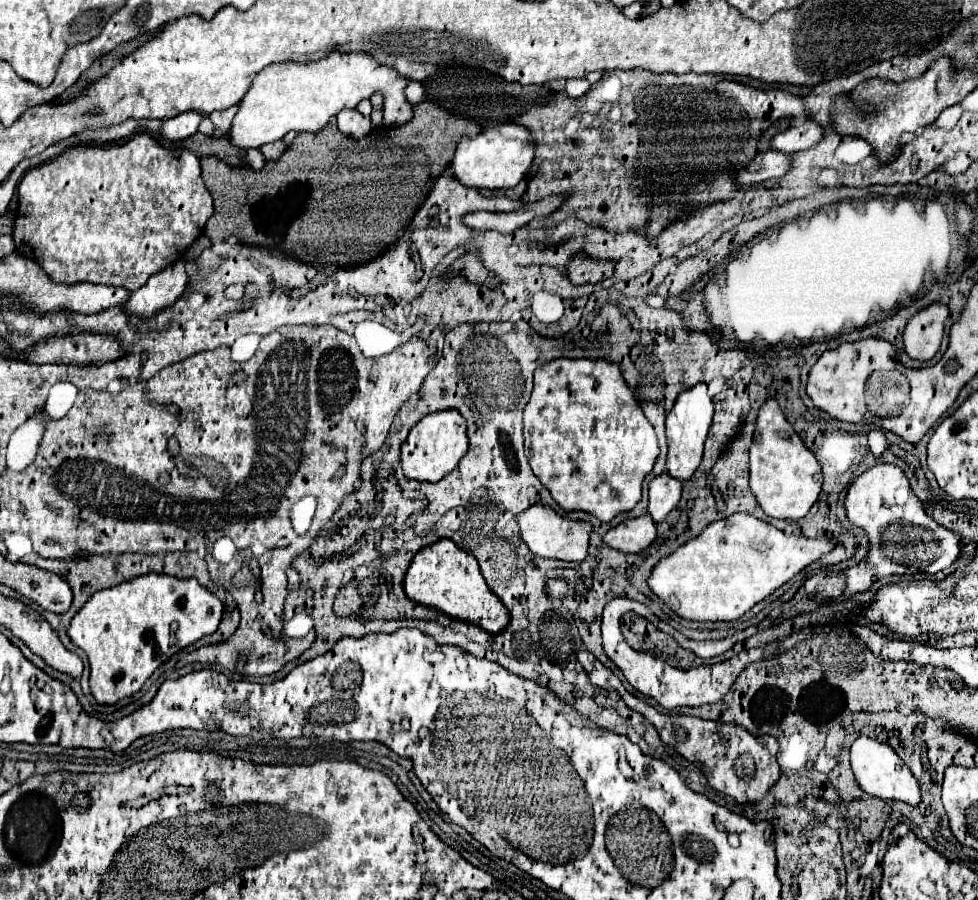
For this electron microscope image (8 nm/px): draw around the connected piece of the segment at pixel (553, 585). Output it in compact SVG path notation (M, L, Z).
M550 578L548 584L546 584L546 592L548 592L550 598L560 600L564 596L564 592L566 592L566 582L562 578Z

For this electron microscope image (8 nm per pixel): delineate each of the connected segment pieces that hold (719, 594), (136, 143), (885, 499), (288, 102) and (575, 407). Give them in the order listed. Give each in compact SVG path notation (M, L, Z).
M732 514L730 518L712 522L700 536L688 540L674 554L662 558L656 564L656 568L652 570L652 576L648 578L648 586L680 618L712 620L712 622L714 620L724 620L724 622L736 620L744 612L748 612L752 606L756 606L758 602L768 598L784 582L794 578L800 570L804 570L812 562L820 560L820 556L828 554L836 544L838 544L838 540L824 538L824 536L820 536L820 538L786 536L782 530L778 530L772 524L766 524L750 514Z
M136 134L132 140L128 140L122 146L104 146L104 148L100 148L100 146L84 146L84 148L76 146L76 148L70 148L64 154L60 154L58 158L28 170L24 174L20 186L18 186L18 198L20 198L20 206L18 206L16 226L14 226L14 242L16 242L18 252L38 260L38 264L46 270L46 274L52 280L66 282L66 284L90 282L90 284L118 286L118 288L126 288L130 292L138 290L142 284L146 284L146 280L152 274L162 272L170 264L178 262L184 256L184 252L188 250L188 246L204 232L204 226L206 226L208 218L212 216L212 196L210 196L210 192L206 190L206 186L202 182L200 160L186 148L176 148L176 150L162 148L148 134Z
M878 464L856 478L846 494L846 514L848 520L864 528L870 536L870 552L864 562L856 568L842 572L846 590L842 598L850 598L860 592L868 592L870 586L886 576L902 574L936 574L948 568L960 558L962 536L936 524L928 514L920 498L912 492L906 474L894 464Z
M332 52L312 64L272 64L254 76L246 96L238 104L232 120L228 140L240 150L260 148L268 142L282 140L290 130L318 132L332 116L344 108L356 108L360 100L370 98L374 92L384 94L384 120L382 126L402 126L412 118L412 104L404 96L408 80L398 76L390 66L378 64L368 54L340 54Z
M558 358L536 368L534 388L524 408L524 446L534 474L562 510L588 512L602 522L610 522L640 502L642 480L658 458L658 440L652 424L634 400L620 368L606 360Z

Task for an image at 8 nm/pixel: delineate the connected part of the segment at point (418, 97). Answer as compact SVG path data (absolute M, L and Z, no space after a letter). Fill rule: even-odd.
M410 82L406 88L406 96L412 104L418 104L424 100L424 86L420 82Z

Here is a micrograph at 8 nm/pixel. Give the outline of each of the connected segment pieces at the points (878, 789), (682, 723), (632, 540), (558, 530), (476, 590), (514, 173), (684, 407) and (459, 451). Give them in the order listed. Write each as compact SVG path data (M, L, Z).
M860 736L850 748L850 760L852 760L852 770L858 780L858 786L866 794L882 798L882 800L900 800L910 806L920 804L922 794L920 794L918 780L914 778L910 768L900 760L900 756L894 752L894 748L890 748L888 744L882 744L868 736Z
M634 696L628 698L626 704L632 710L640 712L658 730L664 744L680 748L680 754L686 760L700 766L702 774L708 778L708 784L714 790L732 796L740 804L758 802L768 792L768 788L774 786L776 780L780 778L780 766L776 762L778 742L772 736L754 736L746 732L746 728L742 728L740 724L718 724L696 716L660 714L648 702L642 702Z
M650 514L640 518L628 518L604 534L604 542L610 548L626 554L642 552L652 544L654 538L656 538L656 522L650 518Z
M530 506L526 512L518 514L520 534L528 548L540 558L556 558L566 562L582 562L588 556L588 540L592 532L590 522L574 522L558 516L550 506Z
M448 538L422 548L414 556L410 570L406 572L404 590L410 600L448 612L450 616L472 622L492 634L504 632L506 624L510 622L510 612L506 612L504 604L498 600L498 596L494 596L494 592L490 592L486 580L482 580L482 572L474 556L460 550Z
M502 124L474 138L462 138L450 162L454 178L468 188L512 188L528 172L534 158L534 144L530 142L530 132L518 124Z
M696 384L690 390L682 392L682 396L678 396L672 412L666 418L666 438L668 438L666 470L676 480L690 480L690 476L698 468L698 464L702 460L704 440L706 440L710 424L712 424L712 416L714 416L714 404L706 390L706 384Z
M440 410L426 414L412 426L406 442L402 444L400 462L404 476L418 482L438 482L458 466L466 450L468 450L466 420L460 416L458 410Z

